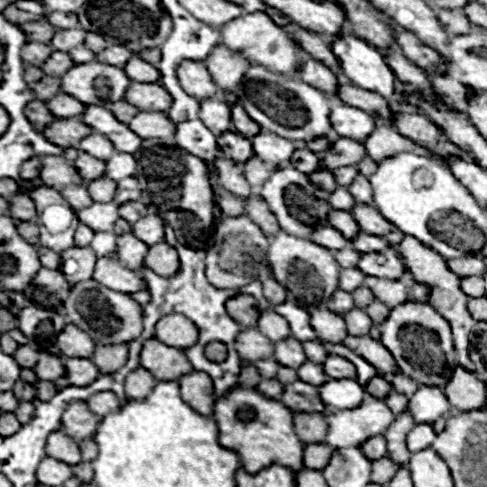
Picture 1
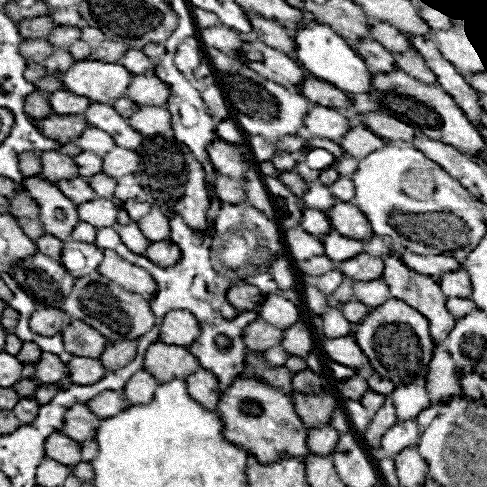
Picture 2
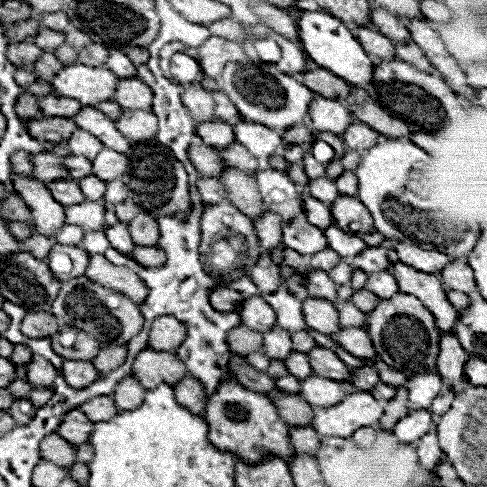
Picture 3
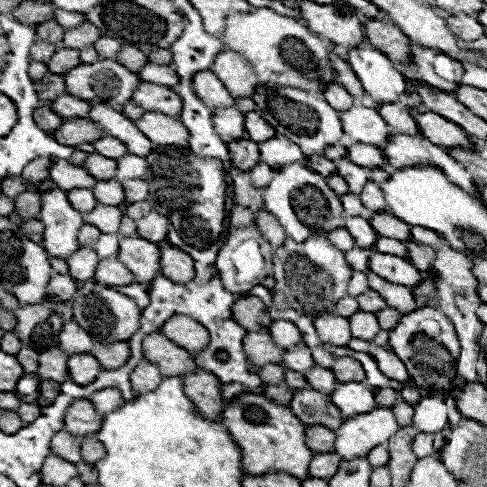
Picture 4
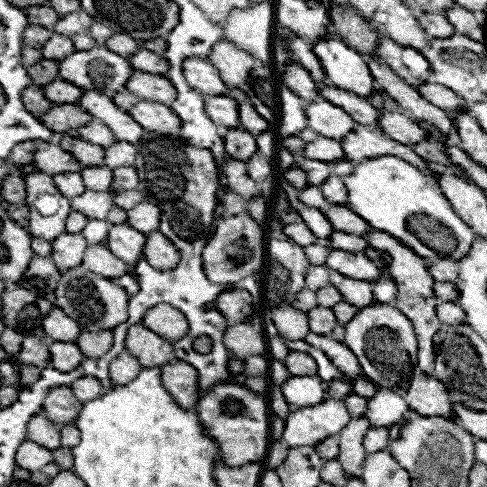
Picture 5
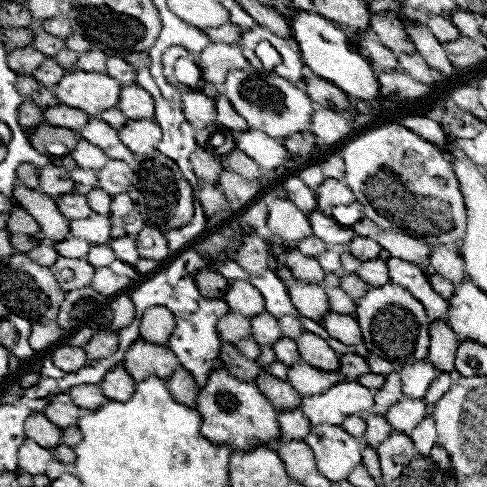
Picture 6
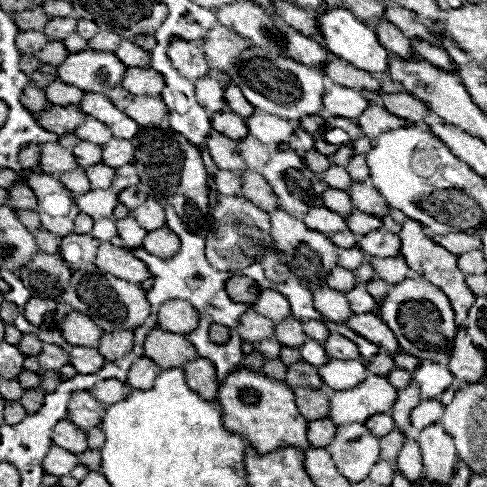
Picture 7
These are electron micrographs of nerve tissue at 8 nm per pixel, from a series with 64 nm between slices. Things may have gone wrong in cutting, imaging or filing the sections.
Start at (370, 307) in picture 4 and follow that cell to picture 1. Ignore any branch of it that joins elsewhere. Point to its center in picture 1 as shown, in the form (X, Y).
(363, 297)

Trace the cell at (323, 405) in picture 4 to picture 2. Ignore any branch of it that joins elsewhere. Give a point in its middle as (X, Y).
(304, 382)

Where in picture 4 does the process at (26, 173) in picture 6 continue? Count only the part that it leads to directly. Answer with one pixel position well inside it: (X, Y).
(36, 171)

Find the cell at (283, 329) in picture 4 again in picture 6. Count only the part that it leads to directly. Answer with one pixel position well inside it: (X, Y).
(241, 297)

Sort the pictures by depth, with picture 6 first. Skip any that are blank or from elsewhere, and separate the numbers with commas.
6, 3, 2, 7, 1, 5, 4

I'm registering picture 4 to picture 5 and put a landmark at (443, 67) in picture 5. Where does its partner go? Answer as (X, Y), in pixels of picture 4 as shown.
(468, 66)

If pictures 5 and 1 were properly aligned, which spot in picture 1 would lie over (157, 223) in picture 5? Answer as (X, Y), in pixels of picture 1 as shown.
(164, 233)

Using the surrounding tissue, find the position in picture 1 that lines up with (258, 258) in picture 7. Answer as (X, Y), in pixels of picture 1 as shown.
(254, 275)

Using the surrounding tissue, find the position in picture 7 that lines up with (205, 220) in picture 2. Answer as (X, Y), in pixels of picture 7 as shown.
(198, 209)

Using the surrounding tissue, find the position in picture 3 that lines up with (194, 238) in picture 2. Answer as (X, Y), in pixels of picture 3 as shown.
(184, 242)

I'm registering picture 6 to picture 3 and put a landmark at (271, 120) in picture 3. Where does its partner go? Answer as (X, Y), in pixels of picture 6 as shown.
(279, 132)

